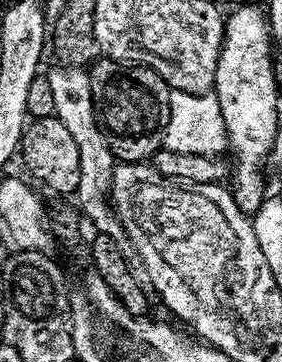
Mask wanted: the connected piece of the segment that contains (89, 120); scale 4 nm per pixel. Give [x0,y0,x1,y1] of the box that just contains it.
[46,66,126,242]

